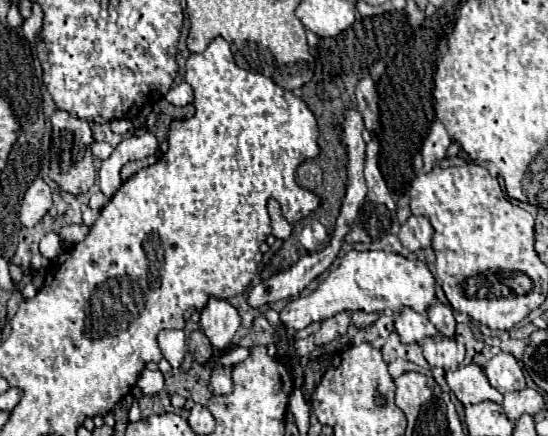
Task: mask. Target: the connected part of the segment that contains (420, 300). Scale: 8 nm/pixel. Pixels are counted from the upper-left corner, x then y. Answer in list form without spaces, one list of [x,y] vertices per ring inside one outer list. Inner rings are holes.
[[[350,250],[342,258],[340,266],[328,274],[328,280],[320,282],[310,296],[288,302],[288,306],[280,312],[280,322],[286,328],[302,330],[338,312],[398,312],[402,306],[408,306],[418,314],[424,314],[436,298],[434,286],[434,276],[420,260],[408,260],[400,254],[386,254],[382,250]]]

